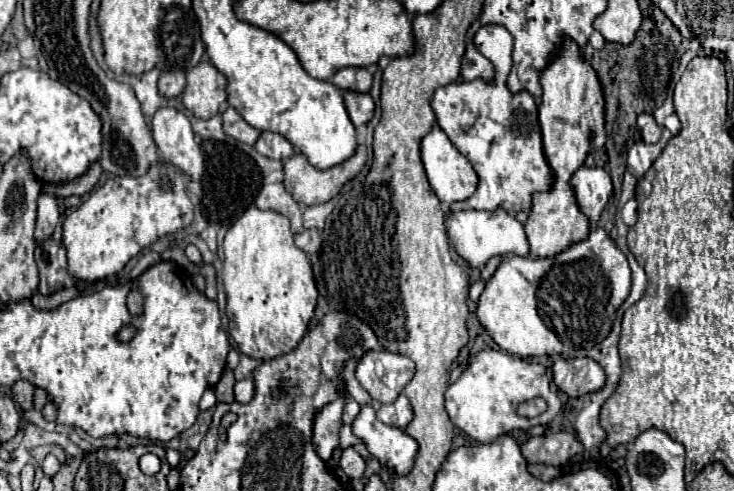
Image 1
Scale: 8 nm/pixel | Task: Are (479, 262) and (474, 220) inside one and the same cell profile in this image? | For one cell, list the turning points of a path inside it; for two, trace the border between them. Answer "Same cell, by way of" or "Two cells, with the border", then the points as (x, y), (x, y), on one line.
Same cell, by way of (472, 249)

